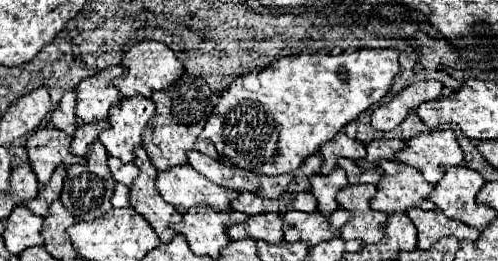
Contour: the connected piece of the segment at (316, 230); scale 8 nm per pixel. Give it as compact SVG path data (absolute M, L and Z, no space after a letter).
M337 209L331 215L321 213L301 213L301 211L287 211L283 215L283 231L285 241L305 241L307 245L319 245L323 241L331 241L341 235L341 227L351 219L347 209Z

